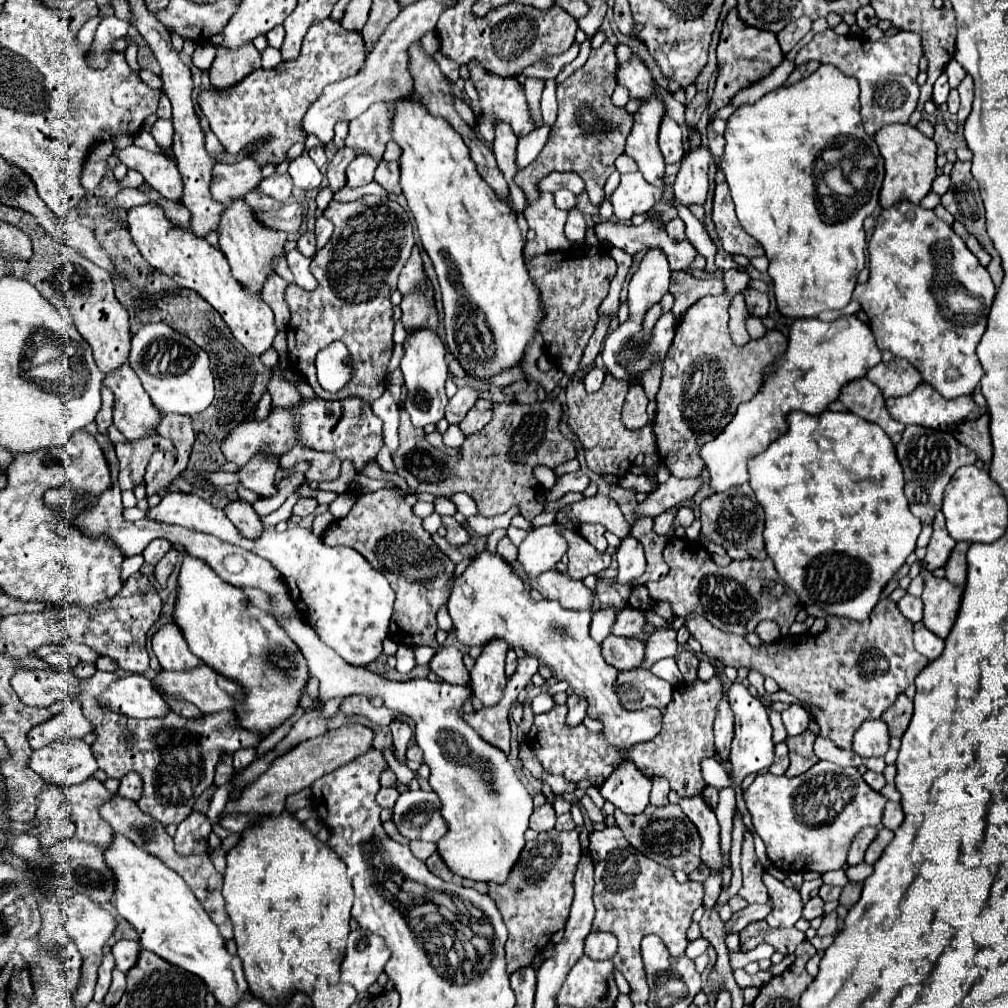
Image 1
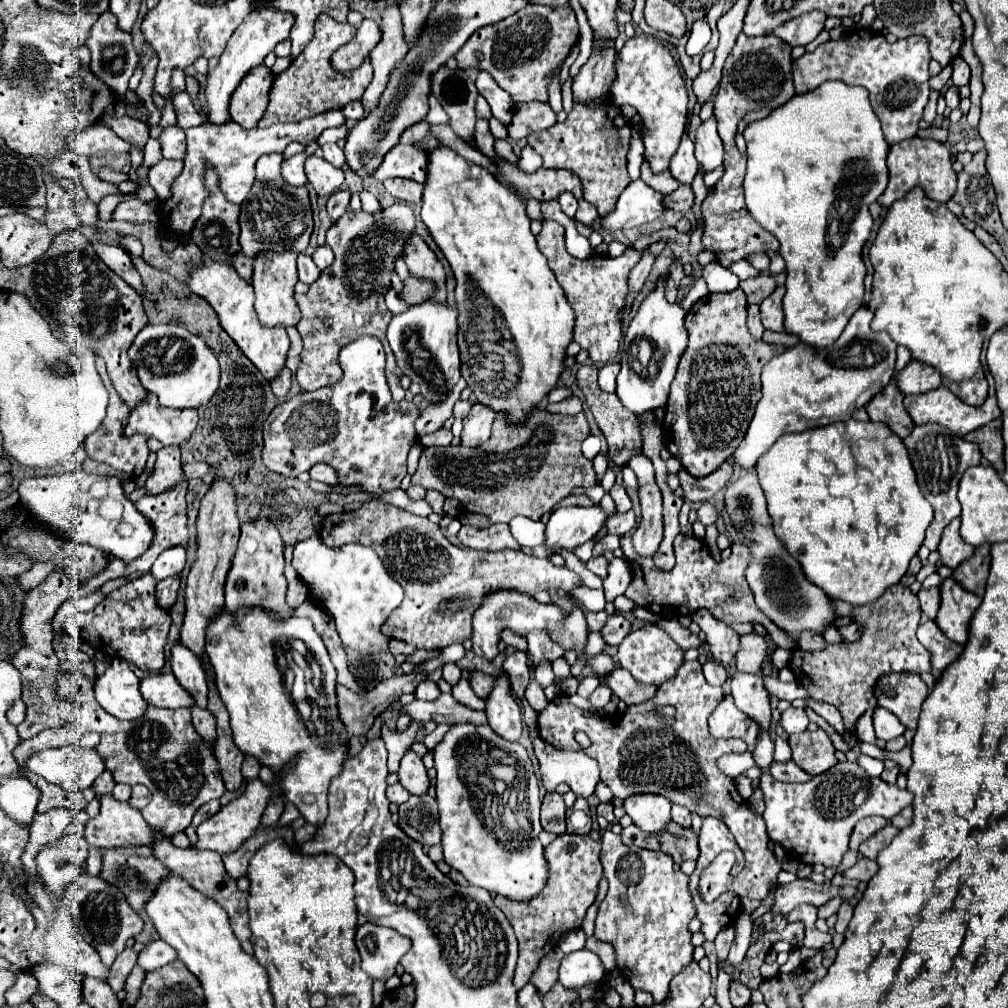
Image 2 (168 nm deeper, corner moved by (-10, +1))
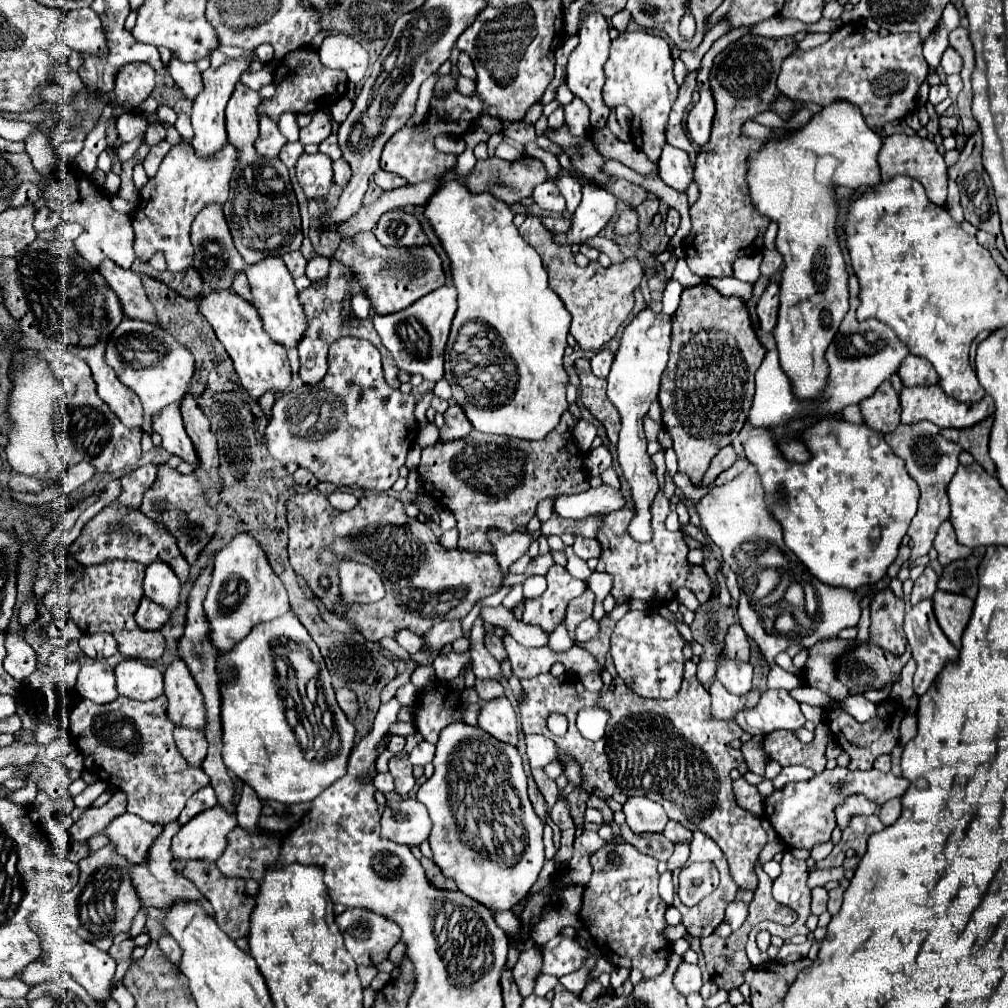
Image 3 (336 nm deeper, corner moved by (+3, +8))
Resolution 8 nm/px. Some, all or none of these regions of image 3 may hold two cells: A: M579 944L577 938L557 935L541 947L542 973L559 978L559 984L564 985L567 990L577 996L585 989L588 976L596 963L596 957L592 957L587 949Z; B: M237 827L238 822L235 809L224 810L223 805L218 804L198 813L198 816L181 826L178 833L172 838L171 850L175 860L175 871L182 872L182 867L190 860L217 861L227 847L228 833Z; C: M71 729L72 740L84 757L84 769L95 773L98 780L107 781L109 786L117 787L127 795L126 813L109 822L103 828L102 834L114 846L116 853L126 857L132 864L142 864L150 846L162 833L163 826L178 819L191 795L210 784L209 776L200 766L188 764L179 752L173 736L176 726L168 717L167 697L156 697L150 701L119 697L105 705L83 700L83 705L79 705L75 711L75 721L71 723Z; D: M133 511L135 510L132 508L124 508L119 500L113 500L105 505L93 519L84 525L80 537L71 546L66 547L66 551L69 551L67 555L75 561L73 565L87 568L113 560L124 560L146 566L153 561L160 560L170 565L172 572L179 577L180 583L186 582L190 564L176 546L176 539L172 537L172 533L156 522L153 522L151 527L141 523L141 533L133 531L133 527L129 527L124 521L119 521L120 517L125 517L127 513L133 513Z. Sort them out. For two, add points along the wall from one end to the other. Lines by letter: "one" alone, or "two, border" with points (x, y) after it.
A: two, border (589, 954), (579, 968), (557, 977)
B: one
C: two, border (126, 812), (144, 819), (162, 826)
D: one

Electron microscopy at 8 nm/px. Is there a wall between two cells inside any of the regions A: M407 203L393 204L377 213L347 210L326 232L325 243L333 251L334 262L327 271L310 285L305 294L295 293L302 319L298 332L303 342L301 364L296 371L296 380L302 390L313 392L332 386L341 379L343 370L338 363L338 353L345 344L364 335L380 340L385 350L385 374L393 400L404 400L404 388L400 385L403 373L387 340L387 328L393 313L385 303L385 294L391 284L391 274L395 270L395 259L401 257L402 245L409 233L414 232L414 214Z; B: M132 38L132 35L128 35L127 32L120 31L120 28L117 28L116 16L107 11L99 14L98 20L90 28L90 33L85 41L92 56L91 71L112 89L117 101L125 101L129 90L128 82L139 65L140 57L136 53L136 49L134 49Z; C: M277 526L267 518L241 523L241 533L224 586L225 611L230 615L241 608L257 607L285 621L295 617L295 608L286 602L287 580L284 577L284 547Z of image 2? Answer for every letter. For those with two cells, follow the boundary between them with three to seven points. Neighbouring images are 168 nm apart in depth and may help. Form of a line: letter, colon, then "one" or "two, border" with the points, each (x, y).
A: one
B: one
C: one

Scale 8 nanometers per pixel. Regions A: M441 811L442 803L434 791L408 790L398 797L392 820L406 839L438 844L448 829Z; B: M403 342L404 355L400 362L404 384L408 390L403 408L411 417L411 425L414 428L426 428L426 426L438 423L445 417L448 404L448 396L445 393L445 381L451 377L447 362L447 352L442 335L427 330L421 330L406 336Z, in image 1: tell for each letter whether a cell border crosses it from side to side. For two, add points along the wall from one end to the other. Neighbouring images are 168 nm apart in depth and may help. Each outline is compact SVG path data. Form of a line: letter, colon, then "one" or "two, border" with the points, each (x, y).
A: one
B: one

